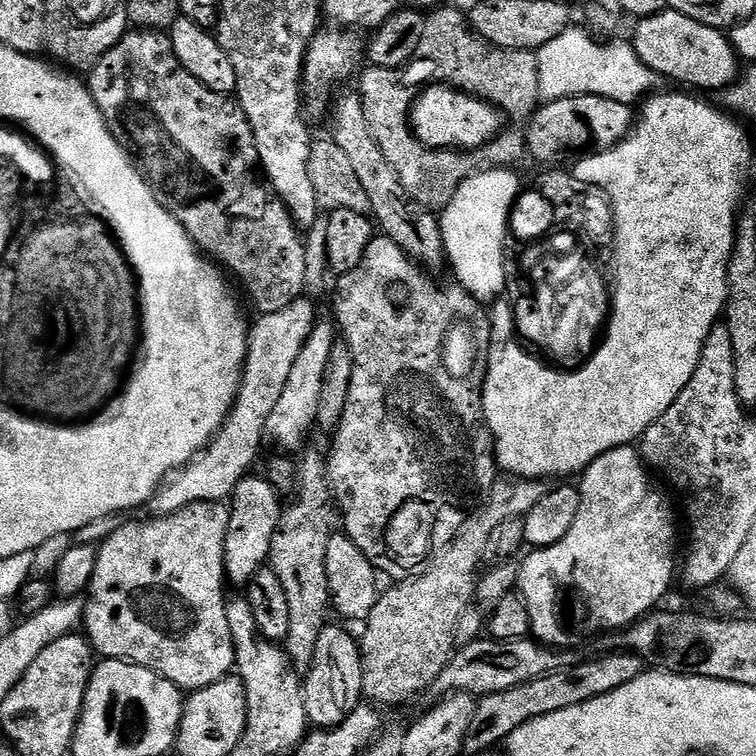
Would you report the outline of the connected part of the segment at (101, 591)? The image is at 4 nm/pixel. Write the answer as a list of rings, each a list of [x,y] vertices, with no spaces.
[[[198,502],[186,506],[169,516],[156,516],[152,520],[133,519],[126,526],[114,530],[110,538],[99,545],[94,566],[94,578],[88,584],[86,603],[84,606],[83,631],[89,644],[101,657],[110,660],[128,660],[132,664],[140,664],[143,668],[154,670],[160,676],[174,682],[185,693],[191,694],[199,688],[210,686],[224,679],[236,667],[236,651],[230,638],[230,625],[226,623],[226,577],[224,575],[224,547],[226,546],[226,526],[230,526],[229,505],[224,502]]]

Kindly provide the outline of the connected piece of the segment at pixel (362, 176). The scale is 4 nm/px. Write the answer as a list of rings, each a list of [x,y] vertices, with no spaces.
[[[352,91],[339,100],[340,97],[334,104],[336,117],[332,120],[330,136],[338,146],[342,146],[343,152],[350,157],[350,162],[358,173],[358,182],[362,183],[366,196],[370,198],[371,215],[375,218],[383,235],[391,238],[407,256],[420,264],[425,271],[437,274],[436,272],[443,267],[445,269],[447,263],[439,217],[404,194],[404,188],[400,184],[397,174],[394,173],[394,168],[383,157],[382,150],[379,149],[373,134],[370,133],[365,108],[362,106],[359,95]]]

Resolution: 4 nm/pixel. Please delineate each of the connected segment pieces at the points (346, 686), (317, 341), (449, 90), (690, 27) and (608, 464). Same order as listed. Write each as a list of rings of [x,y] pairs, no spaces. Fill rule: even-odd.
[[[329,622],[318,637],[318,646],[314,649],[314,658],[310,670],[303,677],[304,705],[308,715],[309,725],[317,729],[337,728],[348,715],[364,700],[364,687],[362,686],[362,658],[360,657],[360,641],[351,636],[344,628],[339,628],[336,622]]]
[[[317,323],[312,329],[310,338],[302,348],[302,354],[294,362],[293,369],[290,370],[290,378],[286,378],[286,387],[282,389],[274,411],[270,413],[270,418],[266,421],[265,437],[269,441],[273,440],[277,444],[277,449],[288,454],[296,454],[305,447],[312,428],[317,427],[318,401],[322,395],[322,378],[326,378],[326,362],[330,362],[330,350],[338,342],[338,328],[335,323]]]
[[[428,86],[421,92],[424,93],[417,100],[415,97],[414,103],[411,105],[410,123],[416,139],[421,140],[427,148],[475,152],[492,143],[505,127],[506,120],[500,109],[485,100],[480,100],[477,96],[469,96],[467,92],[459,91],[451,86]]]
[[[665,10],[656,16],[645,16],[636,28],[634,47],[640,61],[657,77],[689,84],[689,89],[716,88],[723,90],[737,83],[736,71],[741,61],[732,41],[721,29],[702,26],[702,22],[687,20],[682,14]]]
[[[635,447],[615,448],[590,462],[590,466],[579,477],[578,487],[580,490],[580,505],[578,515],[574,517],[574,526],[570,526],[566,538],[562,542],[554,542],[554,546],[549,548],[537,548],[529,551],[529,556],[518,564],[518,591],[526,602],[526,610],[530,610],[531,635],[539,643],[557,650],[576,650],[583,640],[592,640],[595,636],[600,636],[603,632],[616,632],[627,630],[636,623],[637,620],[644,619],[649,612],[657,607],[656,604],[668,592],[668,587],[678,576],[678,556],[676,560],[676,516],[672,513],[670,505],[664,501],[664,496],[660,492],[655,492],[648,485],[649,469],[643,460],[640,459],[639,451]]]

